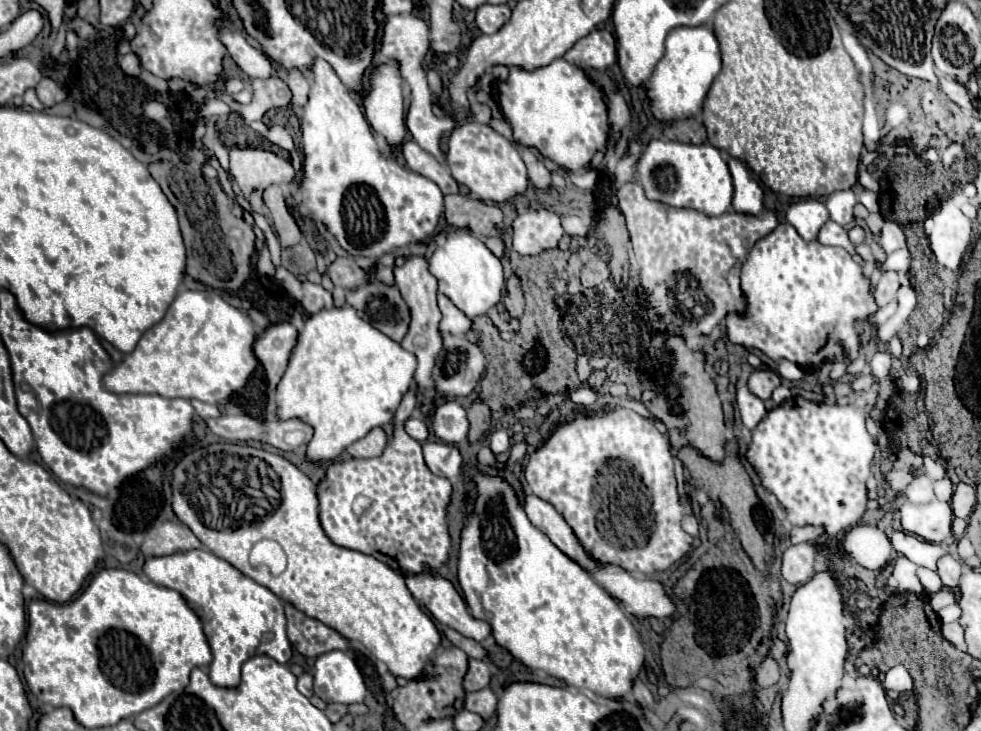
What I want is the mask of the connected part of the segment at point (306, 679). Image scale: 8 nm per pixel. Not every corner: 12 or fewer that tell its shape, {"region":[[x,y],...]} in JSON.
{"region":[[303,673],[297,679],[297,689],[305,695],[313,695],[313,677]]}

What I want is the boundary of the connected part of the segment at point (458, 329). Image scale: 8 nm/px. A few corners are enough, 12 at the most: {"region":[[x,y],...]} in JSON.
{"region":[[443,293],[437,295],[443,315],[441,331],[465,335],[471,319],[461,313]]}

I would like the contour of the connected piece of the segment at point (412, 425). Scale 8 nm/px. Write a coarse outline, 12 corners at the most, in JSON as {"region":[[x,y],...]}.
{"region":[[417,415],[407,419],[405,431],[413,439],[427,439],[427,423]]}

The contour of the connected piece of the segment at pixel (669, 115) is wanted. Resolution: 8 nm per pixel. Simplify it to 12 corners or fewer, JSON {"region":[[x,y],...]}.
{"region":[[711,25],[673,29],[647,85],[655,119],[701,113],[719,71]]}

